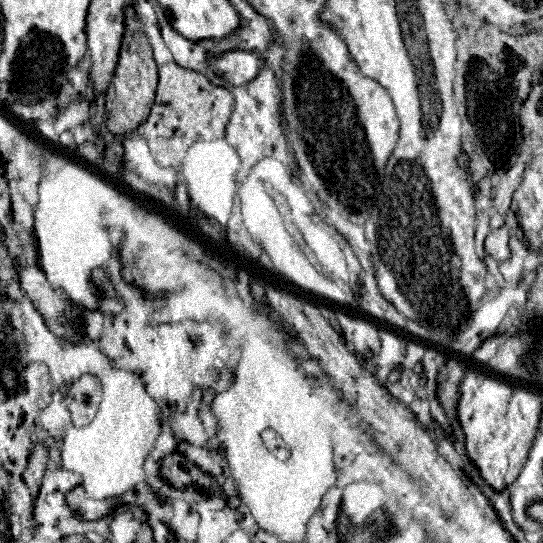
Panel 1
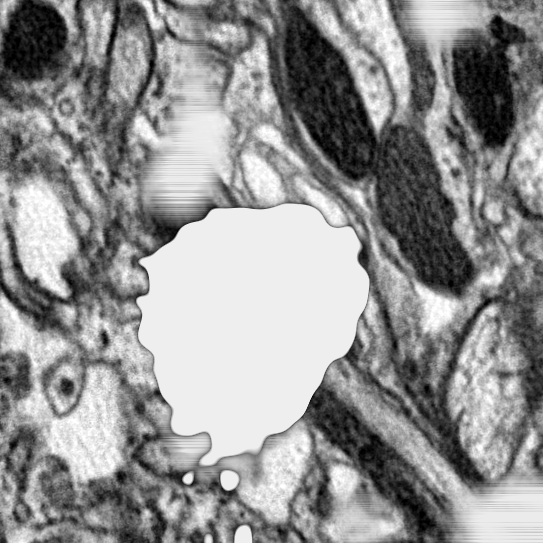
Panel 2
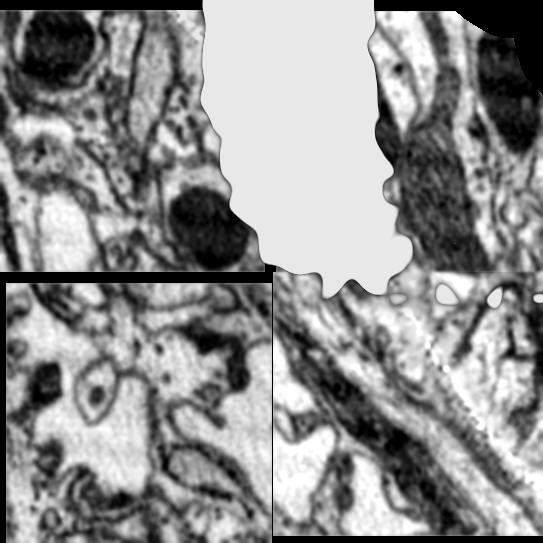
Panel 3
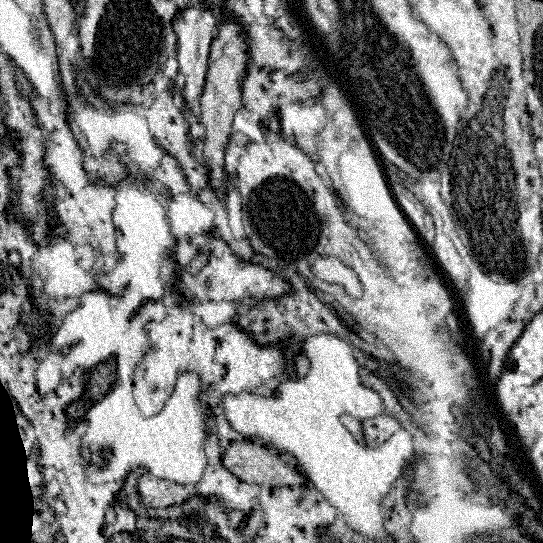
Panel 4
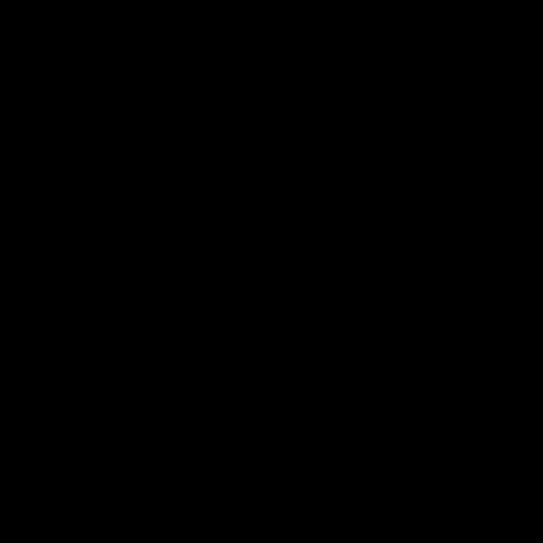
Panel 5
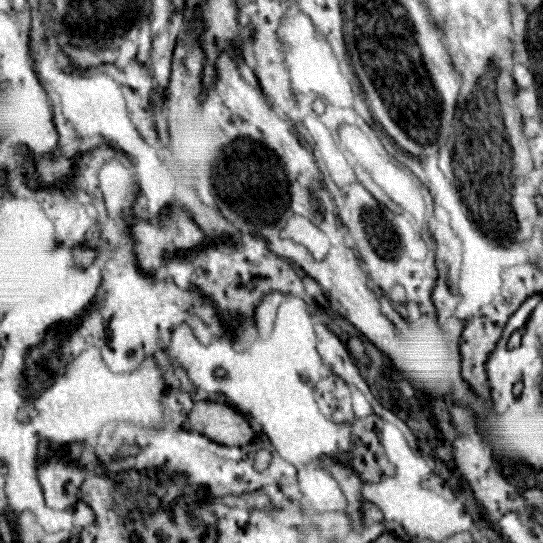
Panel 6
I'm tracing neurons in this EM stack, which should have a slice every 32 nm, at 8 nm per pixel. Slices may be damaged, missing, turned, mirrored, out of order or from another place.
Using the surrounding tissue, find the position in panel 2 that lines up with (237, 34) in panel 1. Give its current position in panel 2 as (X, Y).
(230, 6)

